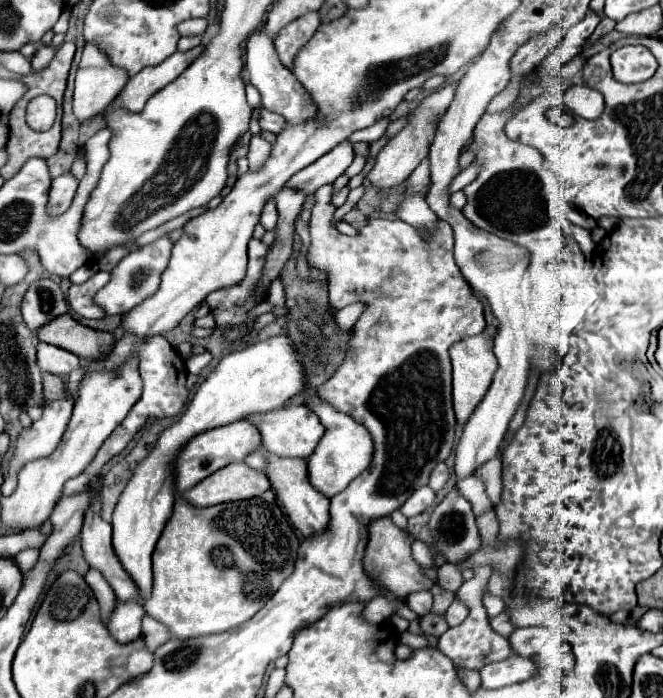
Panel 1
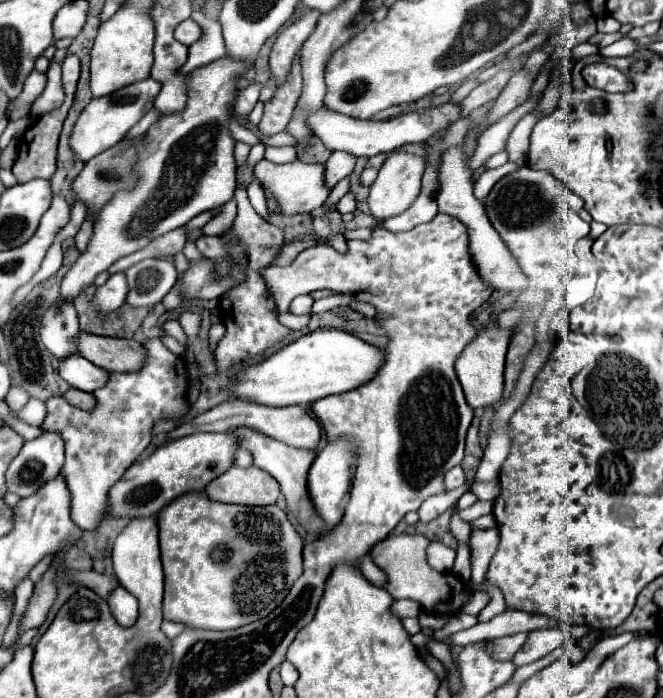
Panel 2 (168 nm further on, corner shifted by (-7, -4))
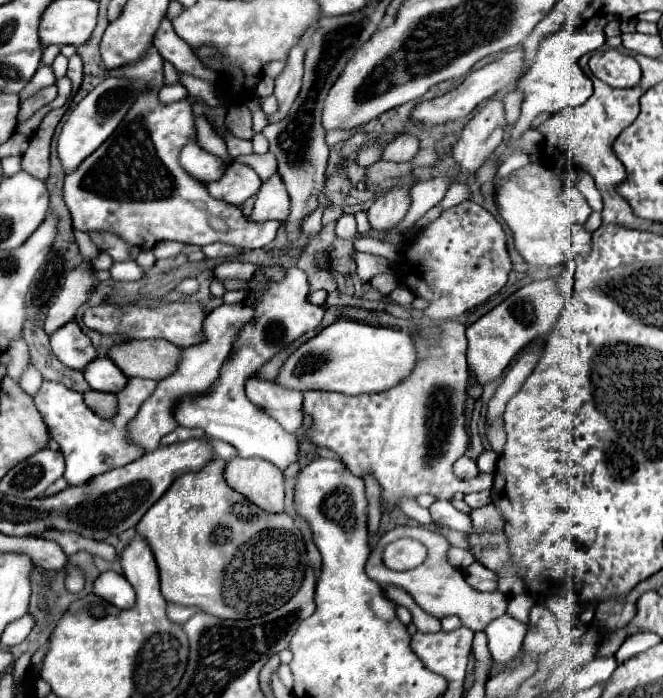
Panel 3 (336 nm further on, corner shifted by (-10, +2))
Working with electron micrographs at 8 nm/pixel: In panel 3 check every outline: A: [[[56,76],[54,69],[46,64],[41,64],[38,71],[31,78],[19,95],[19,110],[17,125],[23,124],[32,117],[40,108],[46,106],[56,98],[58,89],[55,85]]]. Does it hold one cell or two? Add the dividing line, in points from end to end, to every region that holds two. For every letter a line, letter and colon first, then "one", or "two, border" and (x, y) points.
A: two, border (54, 85), (42, 86), (20, 100)

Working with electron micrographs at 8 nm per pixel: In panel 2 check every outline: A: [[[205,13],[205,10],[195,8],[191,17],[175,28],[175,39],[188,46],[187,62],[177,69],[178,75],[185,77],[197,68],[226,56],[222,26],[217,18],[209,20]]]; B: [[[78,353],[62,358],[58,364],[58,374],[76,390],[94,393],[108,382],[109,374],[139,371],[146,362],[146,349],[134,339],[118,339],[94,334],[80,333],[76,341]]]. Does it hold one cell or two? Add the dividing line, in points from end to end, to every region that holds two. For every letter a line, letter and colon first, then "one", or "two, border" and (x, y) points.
A: two, border (189, 17), (202, 29), (202, 37), (188, 47)
B: two, border (78, 354), (94, 363), (109, 373)

